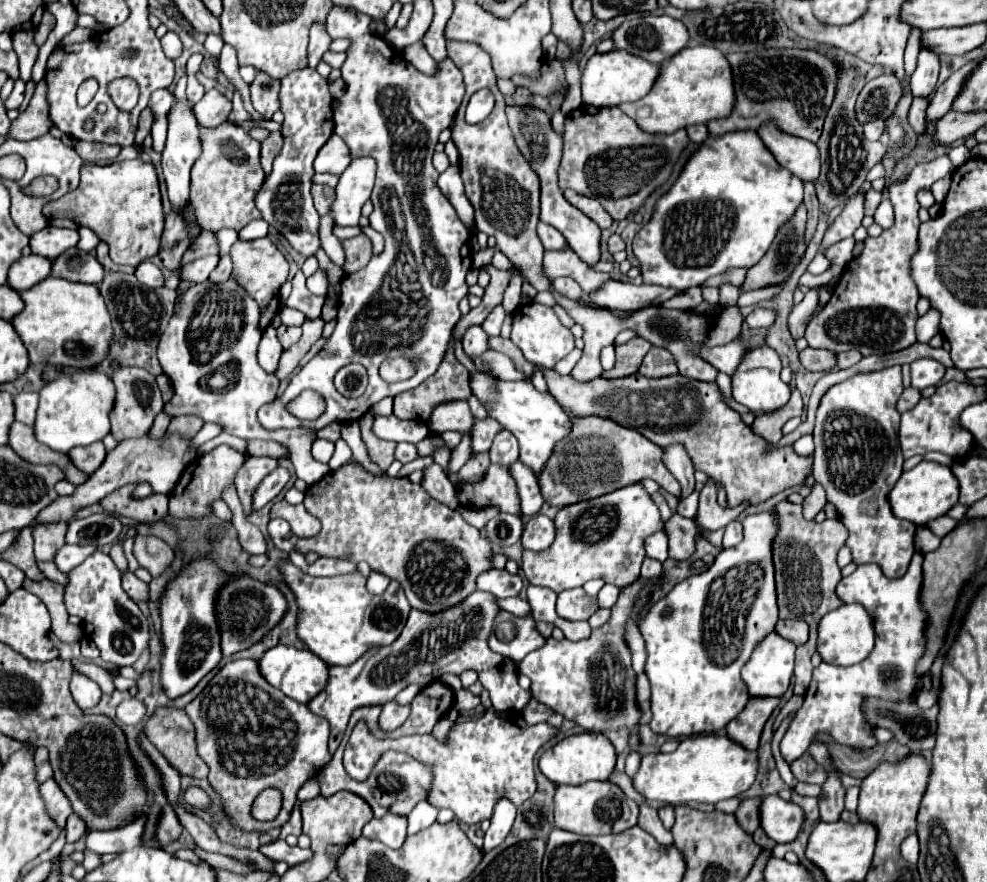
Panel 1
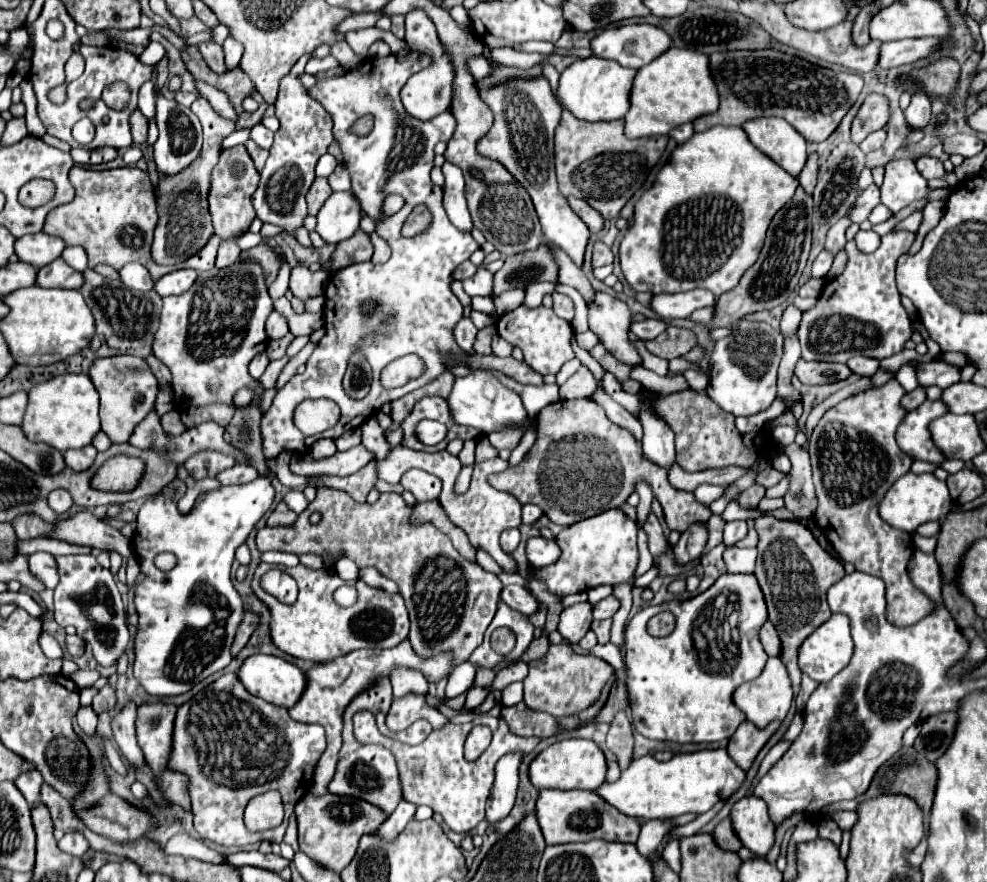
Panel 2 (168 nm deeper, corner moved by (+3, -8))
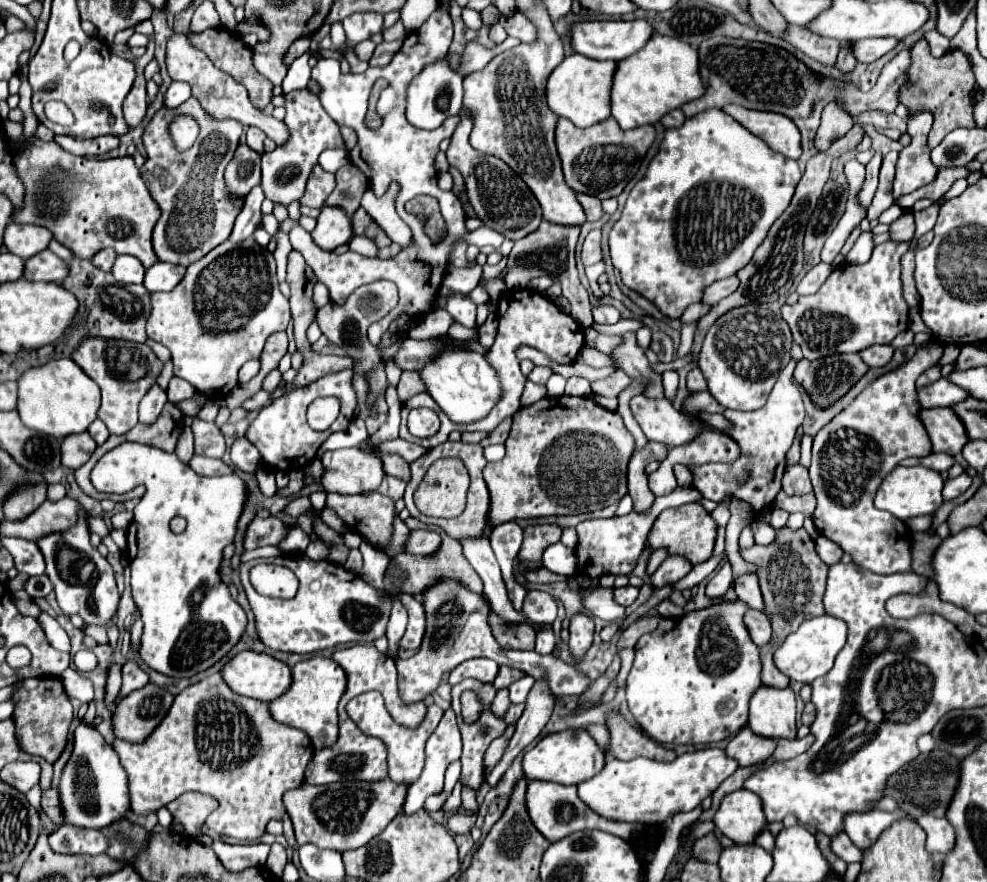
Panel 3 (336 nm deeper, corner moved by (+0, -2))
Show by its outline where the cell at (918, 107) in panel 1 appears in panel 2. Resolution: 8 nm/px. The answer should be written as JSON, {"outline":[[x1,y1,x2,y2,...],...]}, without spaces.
{"outline":[[929,155,919,157,919,159,915,161,915,165,917,165,919,173,921,173,927,181,931,181,931,179,943,179,943,181,949,183,949,187,953,187,953,185,957,183,957,175,955,175,955,173,947,173,945,167,943,167,943,163,941,163,937,157,929,157]]}

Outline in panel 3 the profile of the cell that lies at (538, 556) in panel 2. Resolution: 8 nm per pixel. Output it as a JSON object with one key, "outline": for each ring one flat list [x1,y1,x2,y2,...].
{"outline":[[562,543,550,545,544,551,542,561,544,561,544,567,550,569,552,573,558,573,558,575,574,575,576,573,576,563,578,563,576,551,564,547]]}

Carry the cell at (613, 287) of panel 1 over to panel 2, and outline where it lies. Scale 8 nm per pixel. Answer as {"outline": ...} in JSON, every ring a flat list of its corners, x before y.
{"outline":[[693,289,687,293,661,293,655,295,649,303,649,307,663,319,677,319,677,317,689,317,695,309,713,305,713,293,707,289]]}

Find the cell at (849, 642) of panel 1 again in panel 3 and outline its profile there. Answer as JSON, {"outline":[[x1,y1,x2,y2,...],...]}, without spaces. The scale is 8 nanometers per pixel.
{"outline":[[828,615,814,617,804,621,794,633,790,633,784,643,774,651,774,665,788,675,792,681,800,683,812,683,816,677,826,675,832,669,832,663,838,655,838,651,846,643,846,623,832,619]]}

